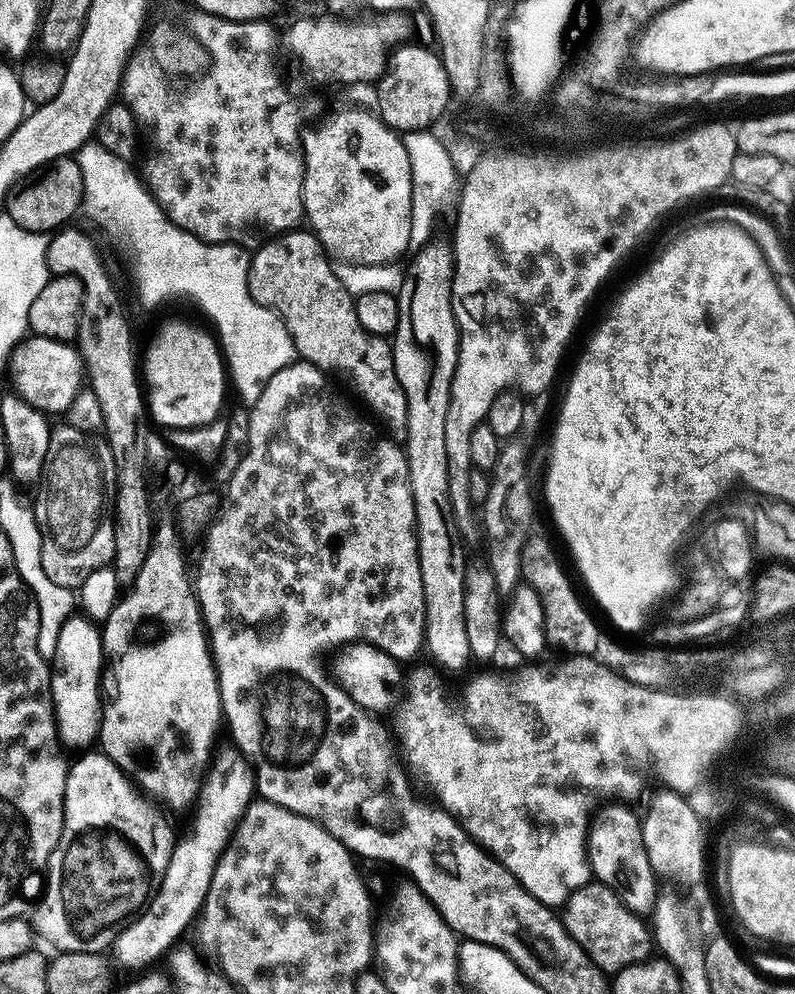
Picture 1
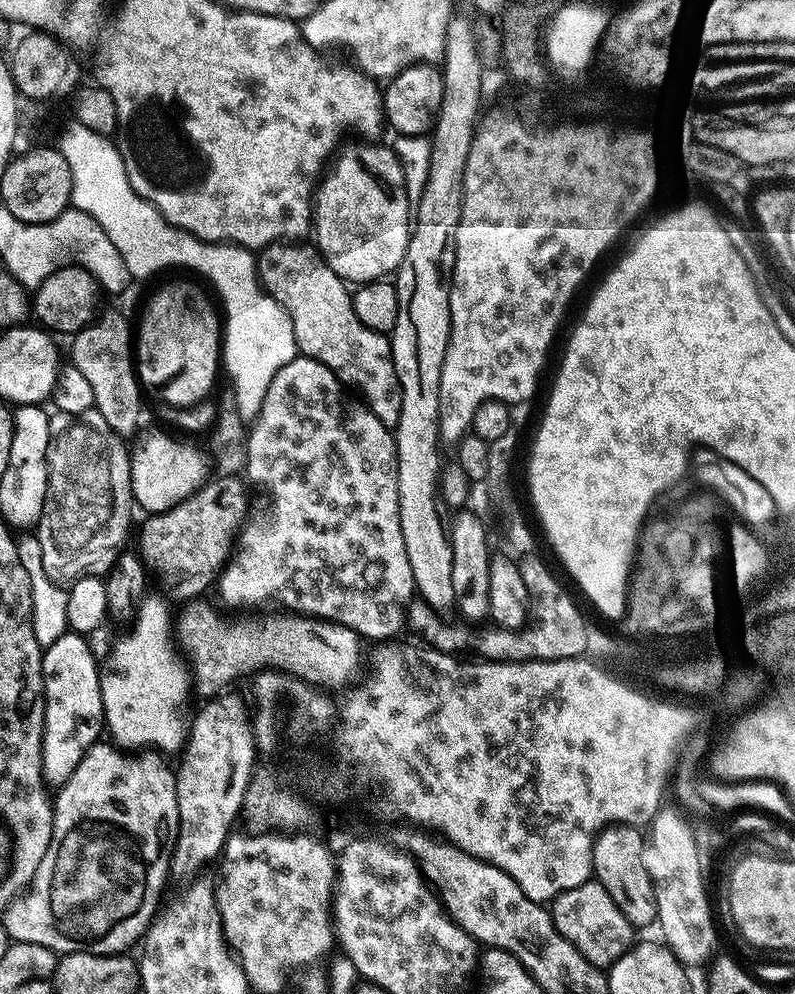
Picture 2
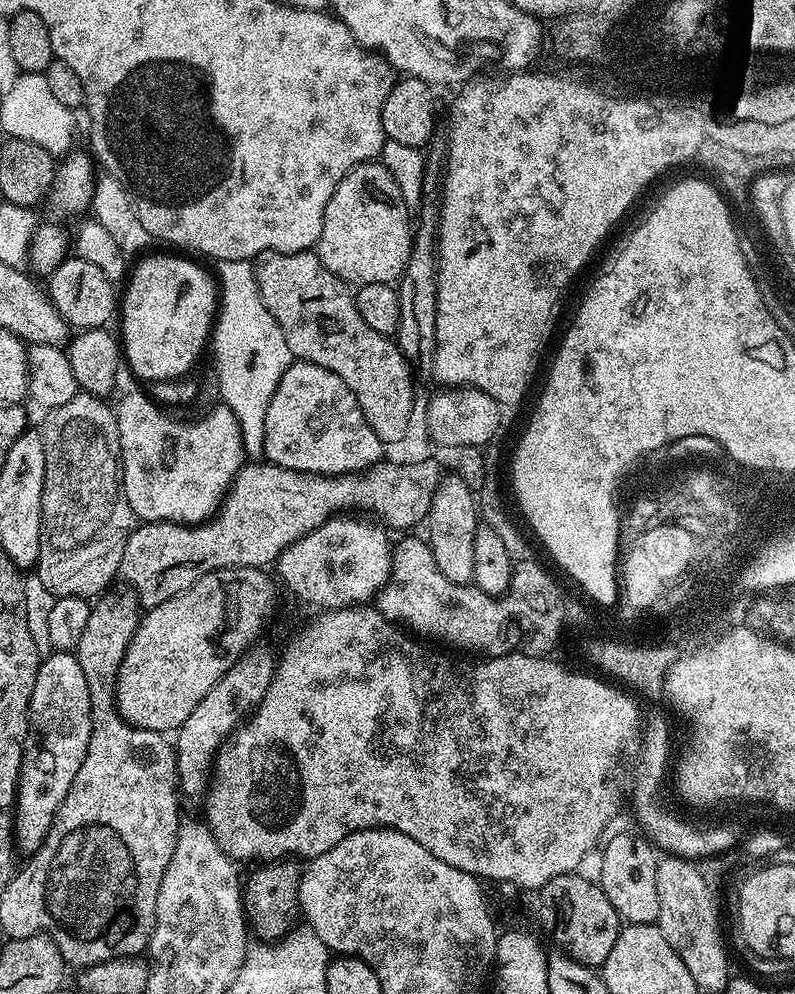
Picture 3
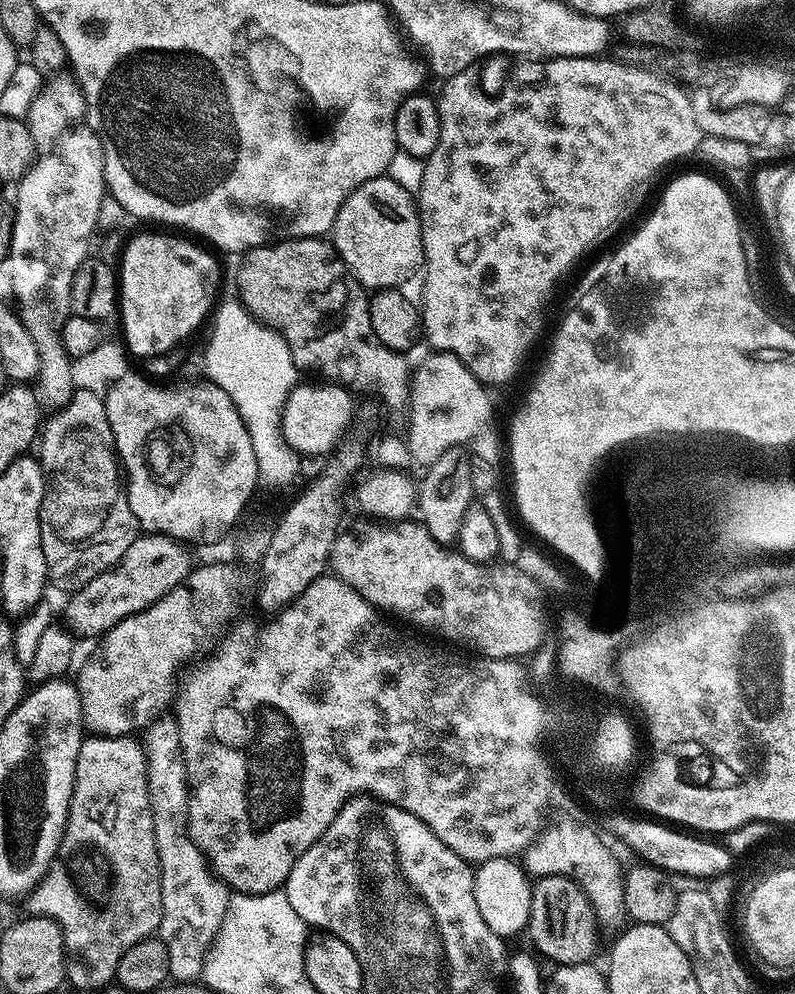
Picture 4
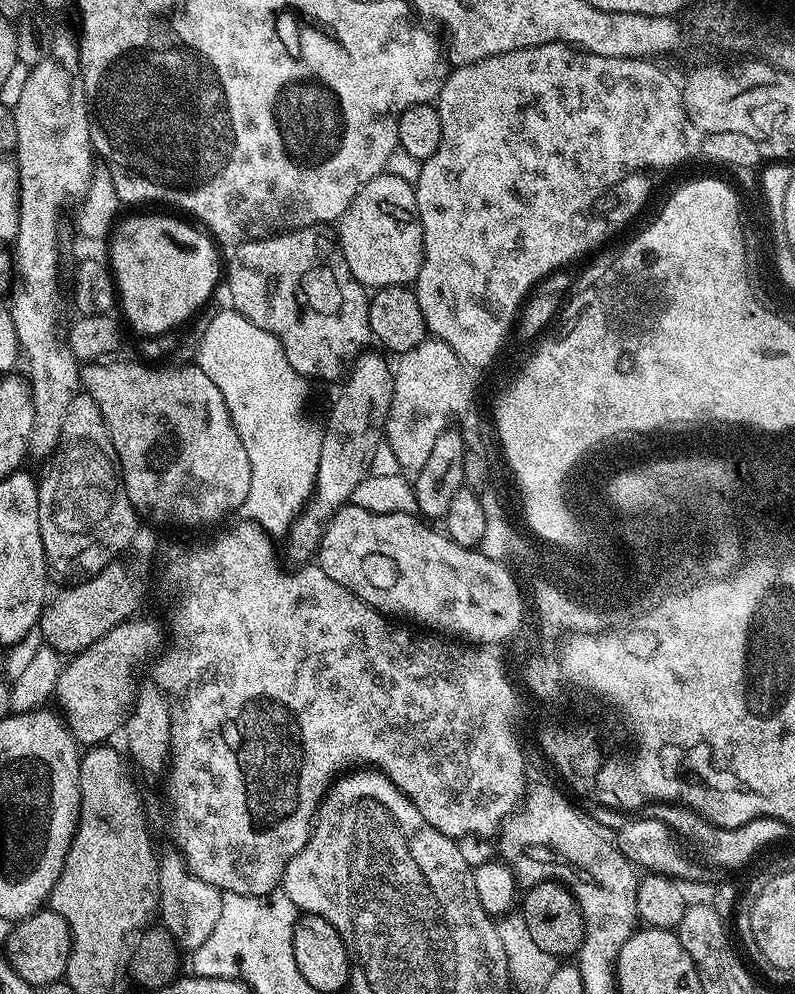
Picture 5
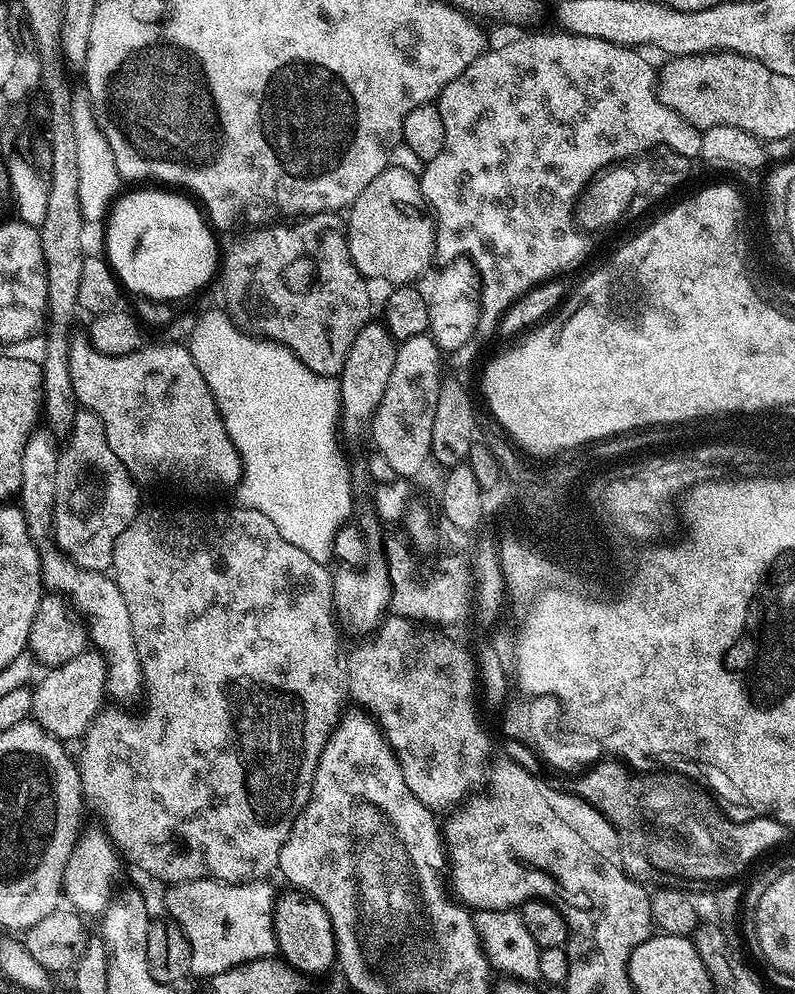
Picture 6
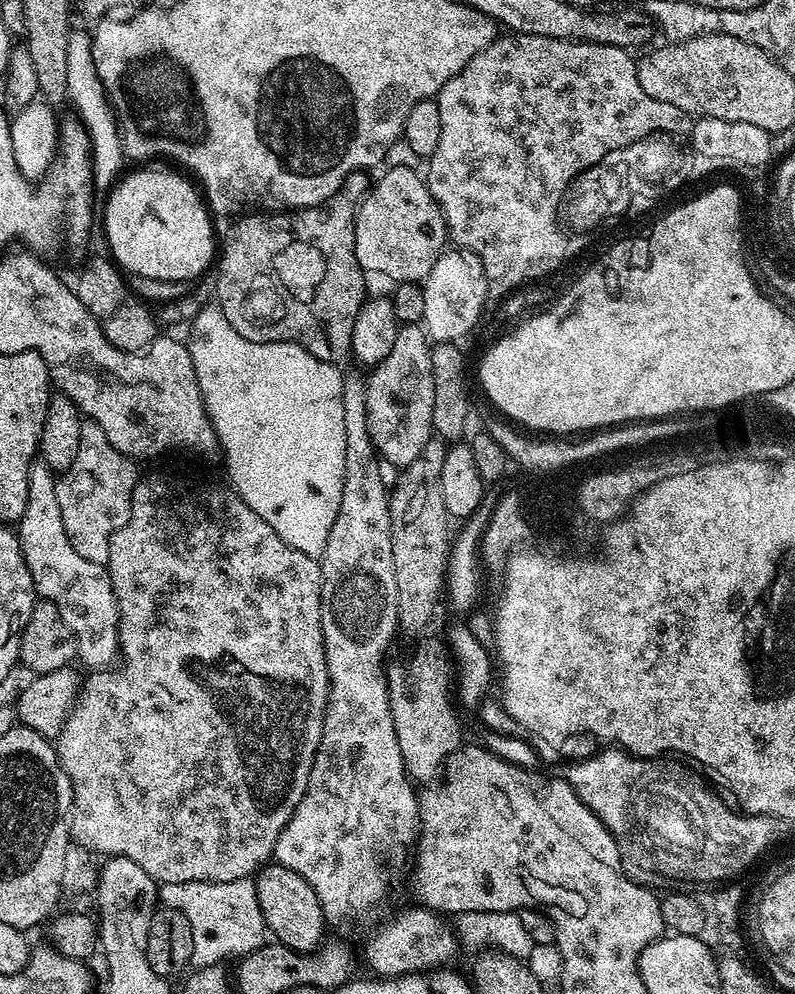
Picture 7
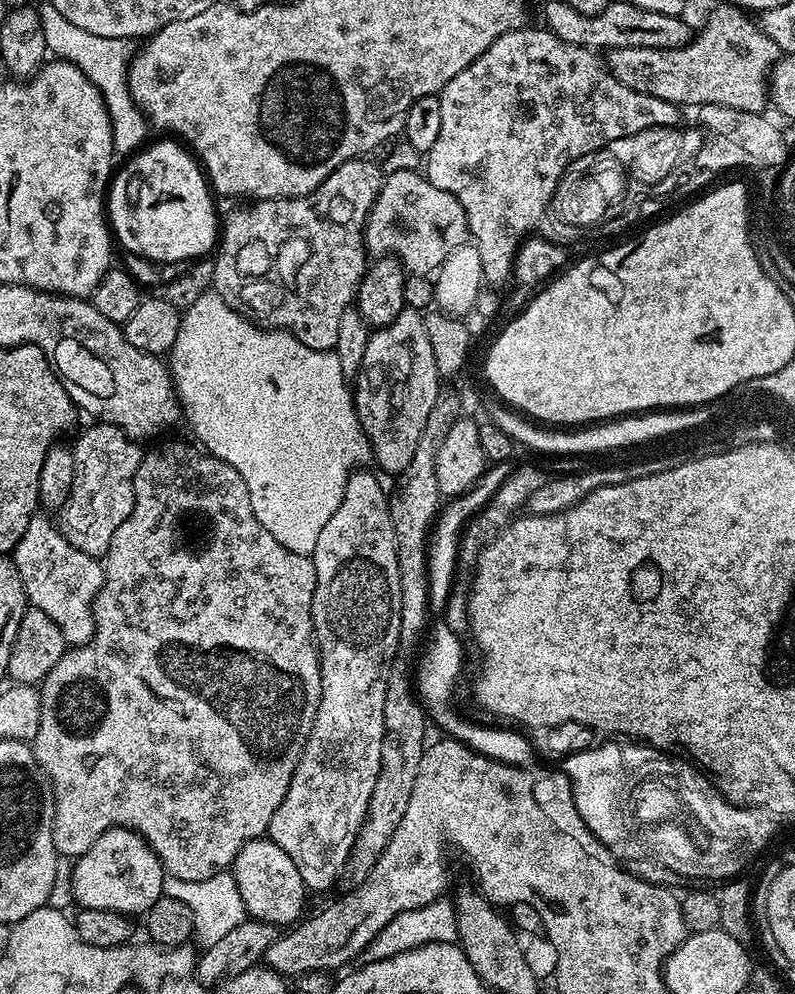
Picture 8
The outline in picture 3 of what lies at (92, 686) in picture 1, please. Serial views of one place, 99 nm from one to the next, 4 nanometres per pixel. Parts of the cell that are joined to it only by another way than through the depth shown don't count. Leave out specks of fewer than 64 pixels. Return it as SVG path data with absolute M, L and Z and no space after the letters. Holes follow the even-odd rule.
M71 651L45 655L28 707L28 741L24 744L20 785L16 787L14 843L21 853L31 854L42 846L58 806L62 806L74 778L78 778L91 729L90 690L86 690L86 678L82 666L78 666L78 658Z

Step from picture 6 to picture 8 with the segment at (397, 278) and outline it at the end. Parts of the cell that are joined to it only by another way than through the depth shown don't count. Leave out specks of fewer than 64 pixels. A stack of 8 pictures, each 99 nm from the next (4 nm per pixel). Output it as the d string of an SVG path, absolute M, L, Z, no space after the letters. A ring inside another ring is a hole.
M398 170L385 175L364 229L364 243L373 257L394 254L409 273L432 274L469 240L466 210L462 210L462 202L454 194L438 190L427 175L416 170Z

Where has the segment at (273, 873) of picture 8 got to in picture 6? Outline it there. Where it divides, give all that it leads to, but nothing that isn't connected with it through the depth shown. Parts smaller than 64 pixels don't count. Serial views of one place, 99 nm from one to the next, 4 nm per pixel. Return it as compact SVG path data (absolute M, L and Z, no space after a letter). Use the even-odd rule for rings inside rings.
M295 891L281 895L275 913L276 946L285 964L312 978L336 964L336 935L330 922L330 914L322 910L322 902L310 900Z

